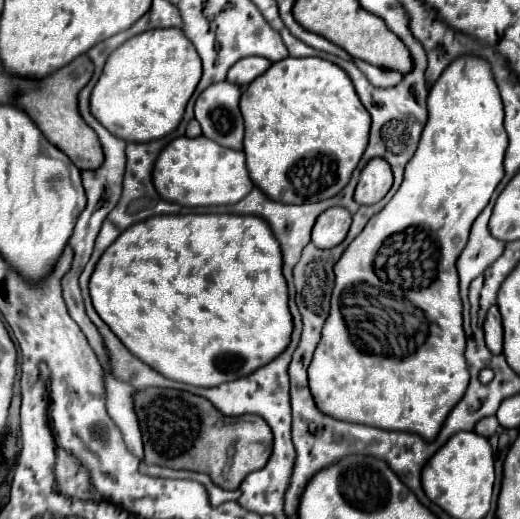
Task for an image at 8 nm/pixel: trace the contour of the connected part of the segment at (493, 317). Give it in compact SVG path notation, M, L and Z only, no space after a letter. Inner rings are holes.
M491 306L483 324L485 330L485 344L493 354L503 352L503 326L501 326L501 314L497 306Z

